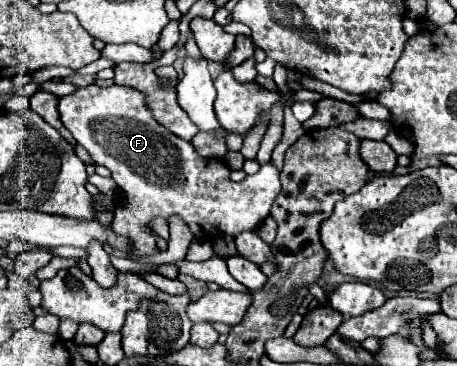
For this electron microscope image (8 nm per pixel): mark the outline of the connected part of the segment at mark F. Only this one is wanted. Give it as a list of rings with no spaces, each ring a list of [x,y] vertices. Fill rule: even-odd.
[[[88,85],[76,89],[70,95],[60,97],[58,101],[58,113],[62,125],[90,153],[96,165],[104,165],[106,169],[110,169],[112,179],[118,185],[112,229],[114,233],[128,239],[126,253],[132,257],[152,257],[158,253],[158,245],[156,245],[158,235],[150,227],[150,221],[156,217],[164,217],[166,221],[170,221],[170,217],[174,215],[180,217],[190,227],[196,239],[202,233],[206,235],[206,229],[208,231],[214,229],[230,237],[238,237],[238,233],[244,231],[256,231],[258,225],[270,215],[270,207],[280,193],[280,171],[272,163],[266,163],[260,167],[258,173],[248,175],[244,181],[240,183],[232,181],[230,179],[232,169],[224,163],[224,159],[198,155],[190,141],[182,141],[178,139],[178,135],[158,125],[150,109],[146,109],[144,101],[146,99],[142,97],[142,93],[126,85],[112,85],[112,87]]]

